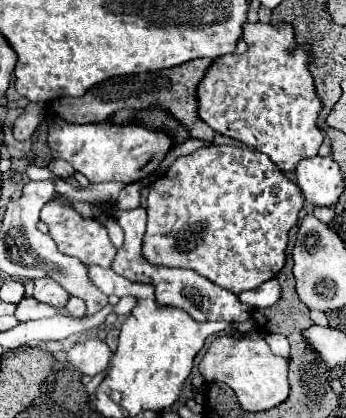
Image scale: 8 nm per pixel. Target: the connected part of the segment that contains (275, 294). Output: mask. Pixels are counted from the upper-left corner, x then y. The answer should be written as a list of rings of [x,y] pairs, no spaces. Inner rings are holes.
[[[273,278],[273,280],[263,282],[259,288],[241,292],[239,300],[253,308],[267,308],[267,306],[273,306],[279,300],[279,296],[281,296],[281,288],[279,288],[279,282]]]

